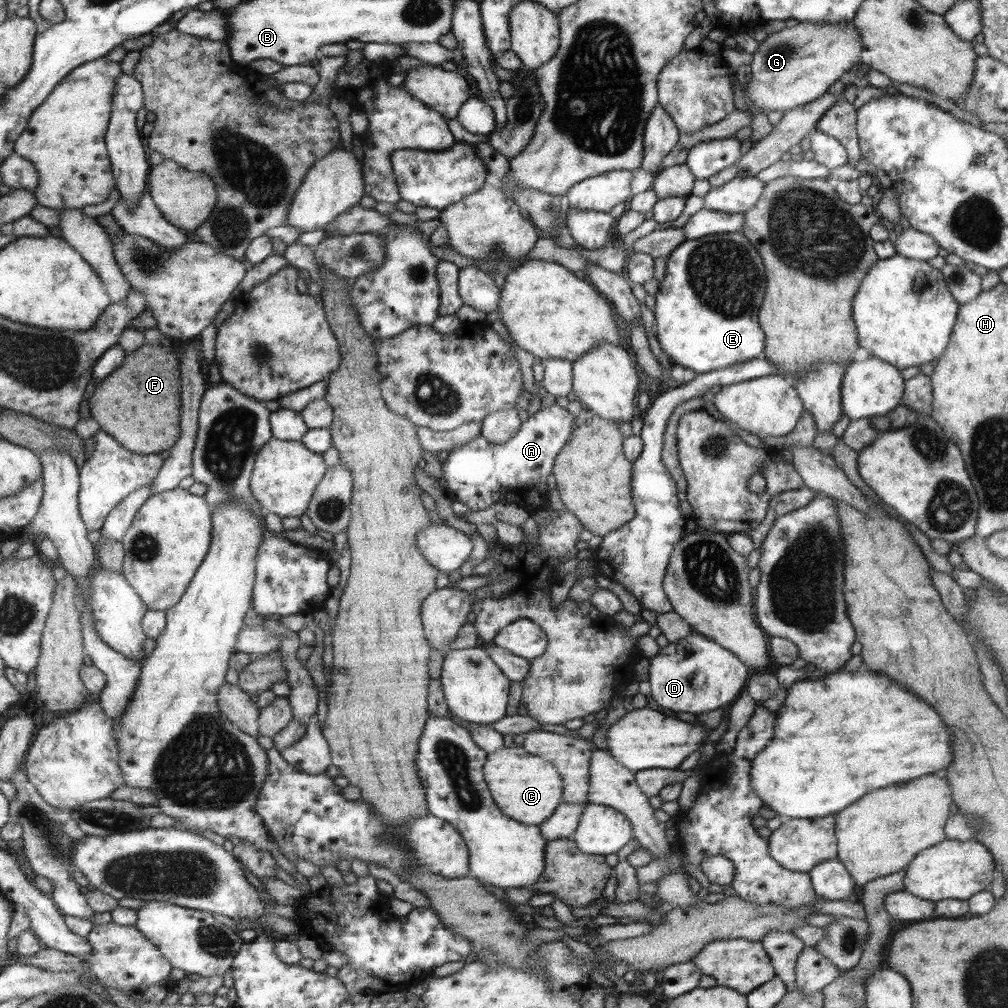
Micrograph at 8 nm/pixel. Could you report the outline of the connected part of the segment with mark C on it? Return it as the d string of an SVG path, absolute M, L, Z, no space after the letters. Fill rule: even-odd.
M502 747L487 754L483 775L499 809L505 815L530 826L539 826L551 817L563 800L563 777L547 759L524 750L524 747Z

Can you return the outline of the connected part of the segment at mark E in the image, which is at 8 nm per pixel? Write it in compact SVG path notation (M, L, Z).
M723 232L718 234L708 234L696 240L686 240L678 248L674 249L666 261L666 272L659 289L655 294L655 305L653 308L656 320L656 336L658 337L662 350L669 357L674 365L693 370L695 373L707 373L713 370L723 369L740 363L753 360L762 356L766 349L766 335L759 325L758 306L762 304L764 298L764 288L766 288L766 274L764 274L764 264L758 254L758 250L750 244L750 240L741 232Z

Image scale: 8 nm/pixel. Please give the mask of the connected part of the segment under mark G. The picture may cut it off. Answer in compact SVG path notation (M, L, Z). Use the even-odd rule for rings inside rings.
M799 22L795 26L785 27L779 32L774 32L766 36L766 39L762 42L759 42L759 47L756 52L752 55L752 63L751 65L751 79L745 84L743 87L743 91L745 93L746 98L750 101L750 105L755 108L756 111L769 113L774 111L782 111L788 112L790 110L794 110L796 107L802 107L813 103L817 98L823 97L826 93L829 92L830 85L833 82L836 82L844 74L844 72L848 72L849 70L855 70L857 67L861 65L862 59L862 50L864 49L864 42L857 26L854 22L845 25L841 25L840 23L811 23L811 22Z

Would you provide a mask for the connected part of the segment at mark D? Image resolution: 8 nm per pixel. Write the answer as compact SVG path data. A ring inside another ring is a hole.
M694 632L660 648L658 654L649 660L650 695L658 706L675 713L691 712L696 717L736 700L736 694L742 692L750 674L750 668L726 647Z

